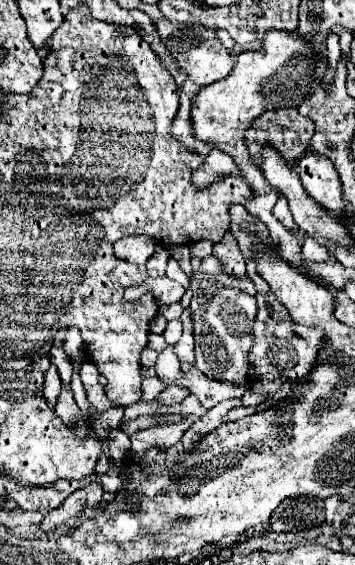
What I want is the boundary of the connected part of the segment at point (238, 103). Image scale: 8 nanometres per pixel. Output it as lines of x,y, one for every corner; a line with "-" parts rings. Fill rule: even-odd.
268,33
264,37
264,45
260,51
244,51
236,59
236,67
232,73
212,85
202,87
192,97
192,111
190,121
194,127
194,137
214,145
216,149
228,153
234,163
238,165
238,175
250,185
252,199
246,201
246,211
254,217
258,217
270,231
270,237
278,241
280,255
286,255
286,259
292,265
302,263
300,249
302,243
290,235
288,229
284,229
274,217
272,209
278,201
278,191
268,185
266,177
262,175
256,165
250,165
248,161
248,149
244,149
244,133
248,131
250,121
260,117
268,109
290,109
298,107
302,99
310,93
312,87
312,51
304,41
300,41
298,33

